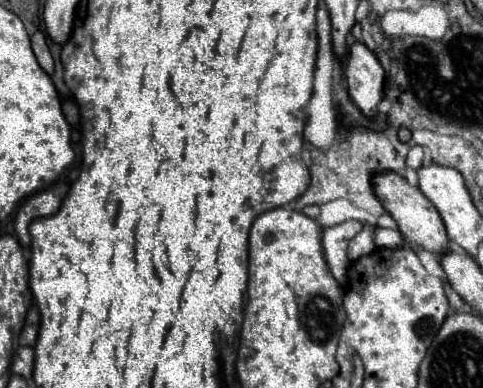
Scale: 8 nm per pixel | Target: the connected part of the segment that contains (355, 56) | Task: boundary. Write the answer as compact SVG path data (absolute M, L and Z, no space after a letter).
M355 42L349 48L345 58L345 80L353 102L367 116L373 116L377 104L383 100L385 72L377 56L363 42Z

